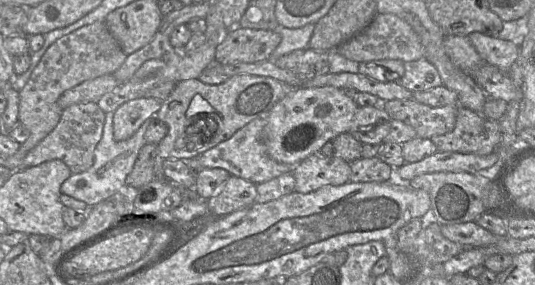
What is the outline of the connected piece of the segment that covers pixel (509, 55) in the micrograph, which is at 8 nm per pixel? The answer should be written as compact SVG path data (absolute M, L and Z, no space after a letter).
M472 32L468 37L483 63L495 66L502 72L508 72L518 57L519 47L511 41L480 32Z

